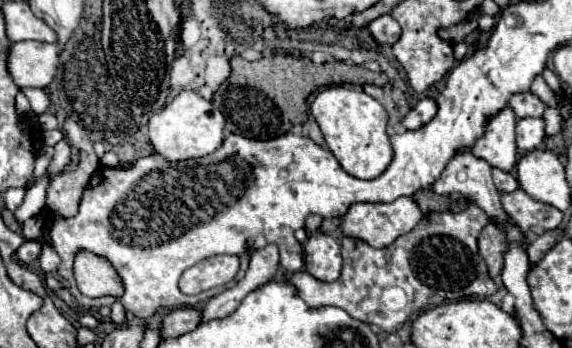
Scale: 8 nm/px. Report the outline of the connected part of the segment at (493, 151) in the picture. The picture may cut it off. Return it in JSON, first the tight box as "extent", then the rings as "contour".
{"extent":[473,107,517,173],"contour":[[[509,107],[491,117],[485,135],[473,147],[473,155],[487,161],[491,167],[511,173],[517,163],[515,123],[517,119]]]}

